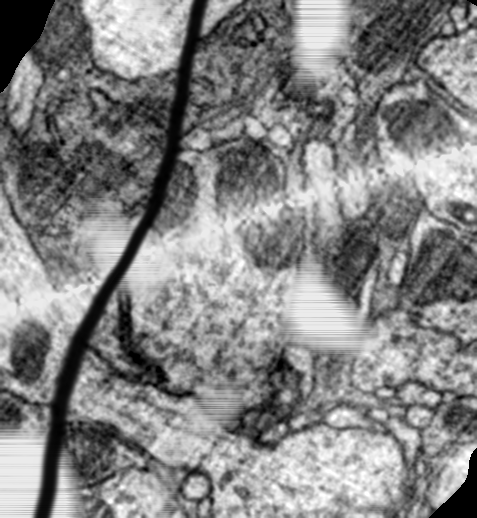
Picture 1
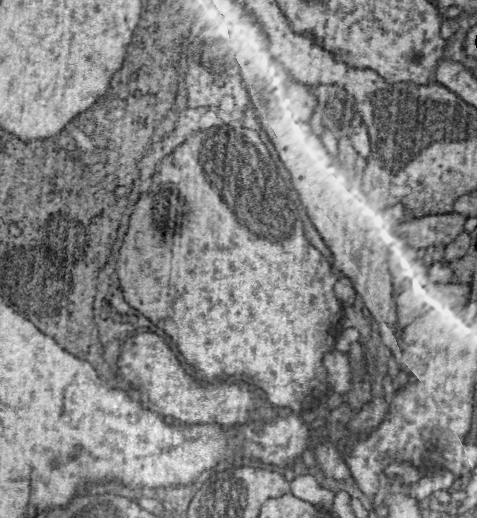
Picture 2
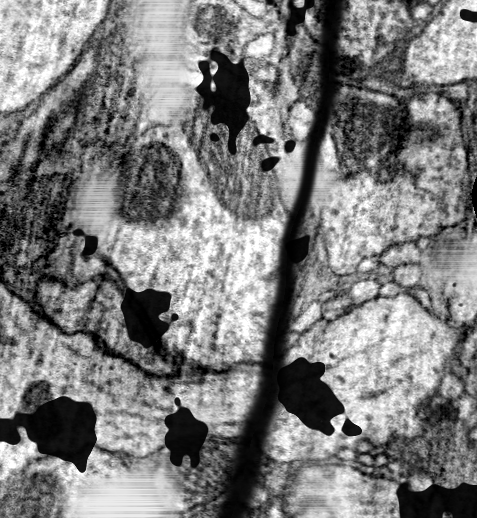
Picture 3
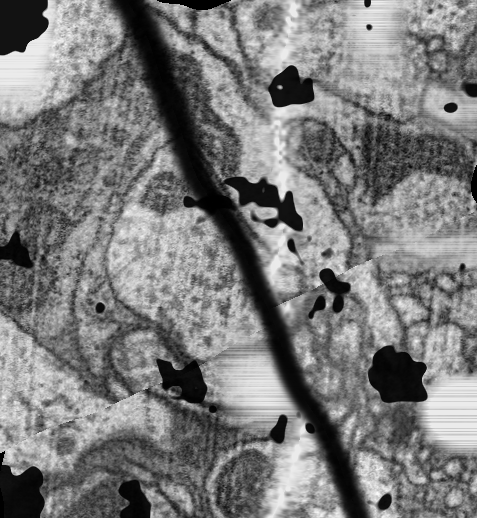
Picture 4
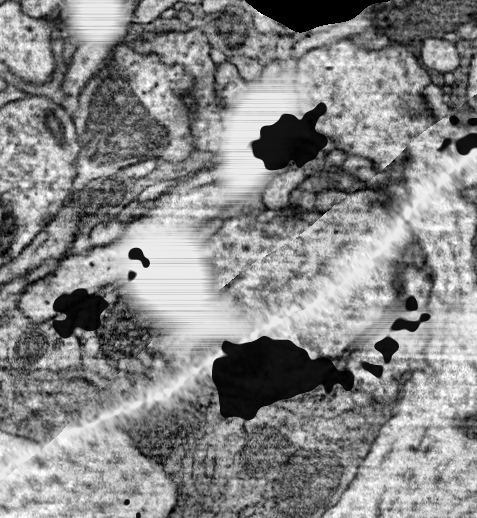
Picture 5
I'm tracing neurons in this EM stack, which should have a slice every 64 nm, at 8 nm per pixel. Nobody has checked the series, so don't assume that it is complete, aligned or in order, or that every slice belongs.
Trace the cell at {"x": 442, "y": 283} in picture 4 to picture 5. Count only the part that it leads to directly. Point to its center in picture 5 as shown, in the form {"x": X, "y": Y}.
{"x": 271, "y": 72}

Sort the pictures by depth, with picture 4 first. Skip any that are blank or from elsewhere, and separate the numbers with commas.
4, 2, 5, 1, 3

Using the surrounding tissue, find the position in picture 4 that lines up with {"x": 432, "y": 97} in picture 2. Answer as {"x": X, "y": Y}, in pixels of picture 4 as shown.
{"x": 416, "y": 126}

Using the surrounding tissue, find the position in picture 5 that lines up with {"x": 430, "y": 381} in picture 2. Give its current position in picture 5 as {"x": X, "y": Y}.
{"x": 363, "y": 97}

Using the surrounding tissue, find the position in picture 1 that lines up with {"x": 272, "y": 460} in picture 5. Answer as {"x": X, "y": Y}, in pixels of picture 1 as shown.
{"x": 82, "y": 163}

